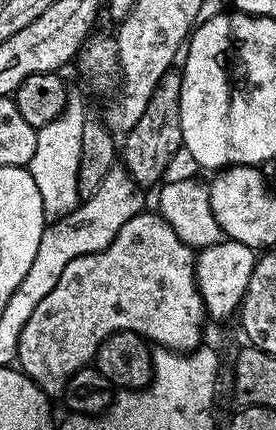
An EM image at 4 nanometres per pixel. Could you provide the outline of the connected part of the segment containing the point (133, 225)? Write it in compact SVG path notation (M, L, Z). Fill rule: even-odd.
M157 211L137 212L128 218L128 222L124 222L124 226L120 226L120 234L116 234L116 238L112 238L104 250L72 258L72 262L64 266L52 290L44 294L36 310L28 314L24 330L20 330L17 367L25 376L32 378L32 382L36 382L46 396L62 398L66 395L72 374L87 367L98 352L98 347L117 332L135 332L155 345L169 348L171 352L194 351L203 343L202 327L208 324L206 307L194 277L195 259L195 249L182 242Z

